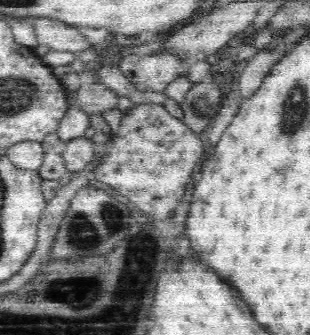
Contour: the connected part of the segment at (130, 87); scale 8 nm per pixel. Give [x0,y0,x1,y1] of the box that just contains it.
[90,66,167,105]

